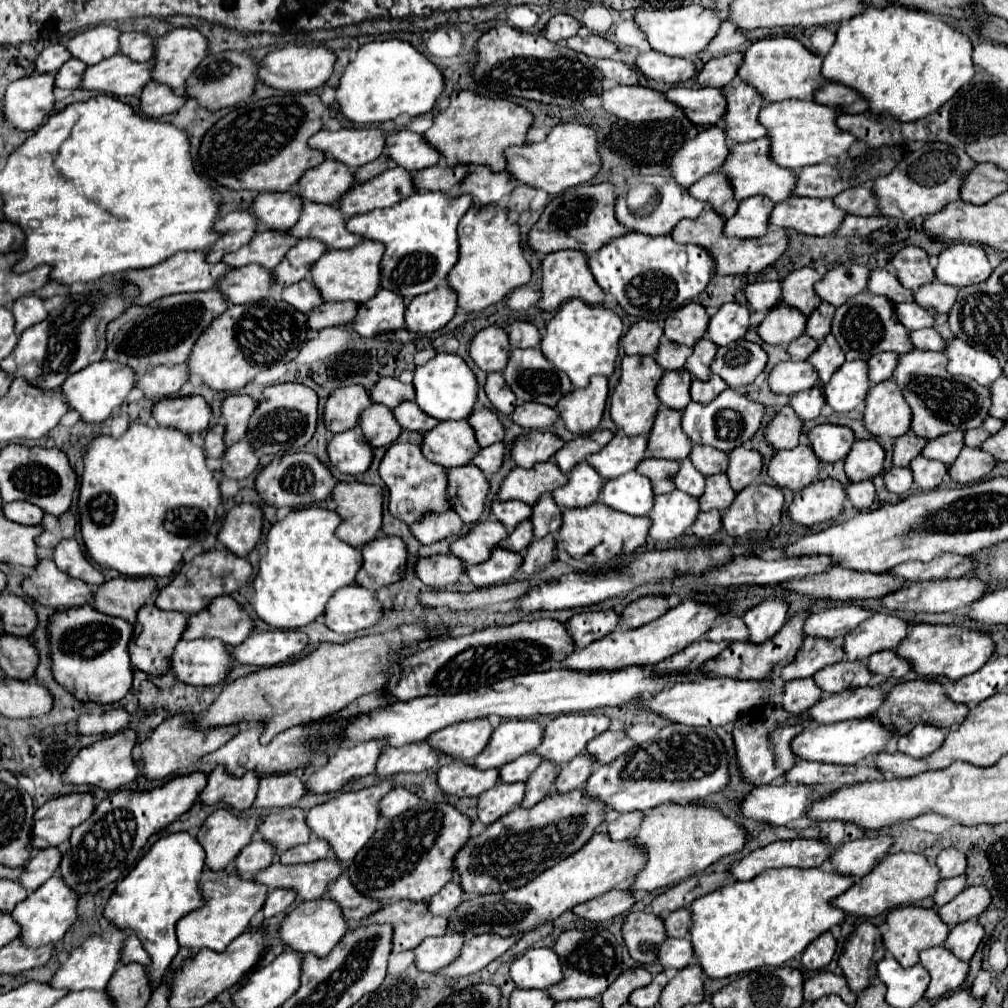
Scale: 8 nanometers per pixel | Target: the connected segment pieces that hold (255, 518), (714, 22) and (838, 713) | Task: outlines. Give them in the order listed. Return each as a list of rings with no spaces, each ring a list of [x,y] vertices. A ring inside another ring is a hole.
[[[236,505],[226,513],[218,541],[238,557],[246,557],[262,535],[262,511],[256,505]]]
[[[688,5],[688,7],[678,7],[670,11],[638,11],[634,21],[642,27],[642,31],[648,37],[648,43],[652,49],[672,55],[672,57],[688,57],[694,59],[700,51],[706,49],[706,45],[716,37],[722,19],[716,9],[706,9],[702,5]]]
[[[880,685],[846,689],[836,695],[824,695],[824,699],[808,709],[804,715],[816,719],[816,723],[836,723],[846,719],[864,719],[874,715],[882,701],[886,699],[886,691]]]

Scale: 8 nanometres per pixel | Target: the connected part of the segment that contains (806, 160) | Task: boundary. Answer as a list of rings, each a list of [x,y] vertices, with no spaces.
[[[786,99],[764,105],[760,111],[760,123],[768,127],[774,163],[784,165],[786,169],[792,171],[800,171],[802,167],[824,163],[826,157],[846,155],[858,139],[836,125],[838,115],[842,115],[842,111],[836,111],[834,107],[800,99]]]

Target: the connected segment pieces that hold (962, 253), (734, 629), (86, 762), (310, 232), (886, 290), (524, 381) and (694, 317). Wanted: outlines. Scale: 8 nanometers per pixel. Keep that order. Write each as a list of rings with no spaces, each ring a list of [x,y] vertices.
[[[952,243],[938,255],[936,277],[940,283],[966,287],[982,283],[992,273],[986,253],[980,245]]]
[[[726,615],[722,621],[718,621],[710,631],[708,639],[712,641],[746,641],[748,639],[748,627],[742,619],[742,615]]]
[[[124,729],[108,739],[100,739],[88,747],[82,747],[80,753],[76,755],[76,759],[68,765],[66,773],[64,773],[64,781],[72,783],[72,785],[94,785],[94,787],[102,787],[106,791],[112,789],[120,789],[128,783],[132,783],[138,775],[140,775],[140,763],[136,763],[132,751],[138,745],[138,733],[134,729]]]
[[[312,201],[304,203],[300,221],[296,223],[296,227],[292,227],[290,233],[300,239],[322,239],[332,249],[350,249],[364,239],[362,235],[356,235],[346,229],[346,215],[338,207]]]
[[[874,269],[874,271],[870,271],[868,291],[874,293],[874,295],[884,295],[892,303],[912,301],[912,291],[900,287],[898,279],[890,271],[886,271],[886,269]]]
[[[512,349],[510,357],[508,357],[508,365],[502,371],[502,377],[504,377],[506,385],[512,389],[512,393],[516,395],[518,403],[536,401],[536,403],[554,407],[560,397],[568,395],[574,389],[570,379],[560,369],[552,367],[552,363],[548,363],[548,359],[544,359],[540,349]]]
[[[688,303],[672,311],[664,321],[664,335],[668,341],[692,347],[704,337],[704,327],[708,327],[708,313],[698,303]]]

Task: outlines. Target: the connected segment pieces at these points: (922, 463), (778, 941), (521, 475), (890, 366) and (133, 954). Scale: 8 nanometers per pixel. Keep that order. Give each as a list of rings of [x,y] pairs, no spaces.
[[[918,455],[916,459],[912,459],[912,463],[910,463],[910,471],[912,471],[914,483],[922,491],[938,487],[942,483],[942,479],[946,477],[946,469],[948,467],[944,463],[924,459],[922,455]]]
[[[768,869],[756,875],[752,881],[736,881],[732,885],[720,887],[690,905],[692,925],[690,937],[694,955],[702,971],[710,979],[724,979],[738,973],[750,973],[758,967],[780,967],[790,961],[794,955],[802,953],[808,943],[818,935],[826,933],[832,925],[844,921],[844,913],[836,907],[830,907],[830,899],[838,897],[852,885],[852,879],[842,877],[834,871],[820,869]]]
[[[554,461],[536,463],[532,469],[514,467],[498,489],[500,501],[520,499],[526,505],[534,505],[542,493],[552,493],[556,487],[566,483],[566,475],[560,473]]]
[[[876,353],[868,359],[868,379],[870,383],[880,383],[888,377],[892,377],[892,371],[898,363],[898,357],[896,353]]]
[[[134,933],[128,935],[126,947],[124,947],[124,951],[122,951],[122,963],[132,963],[132,961],[136,961],[136,963],[140,963],[140,965],[144,965],[144,967],[150,967],[150,965],[152,965],[150,955],[146,953],[146,949],[142,947],[140,939],[136,939]]]

